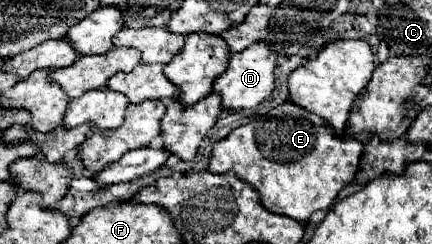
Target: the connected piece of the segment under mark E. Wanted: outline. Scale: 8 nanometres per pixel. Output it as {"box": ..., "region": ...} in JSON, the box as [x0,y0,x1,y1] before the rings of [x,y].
{"box":[208,102,364,222],"region":[[[284,102],[282,106],[272,108],[264,116],[258,116],[250,124],[234,128],[224,140],[218,140],[214,144],[208,170],[216,174],[234,170],[242,180],[250,182],[260,192],[262,204],[266,210],[306,222],[314,212],[328,210],[334,198],[338,196],[338,192],[354,180],[360,168],[362,150],[364,150],[364,144],[360,140],[340,138],[334,134],[332,126],[324,118],[300,108],[294,102]]]}

